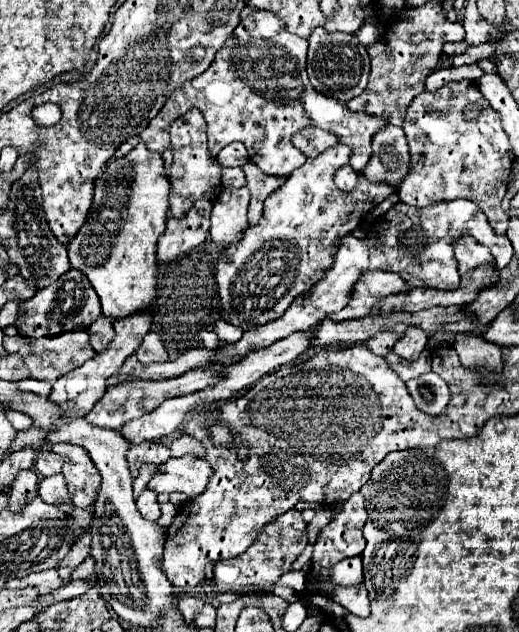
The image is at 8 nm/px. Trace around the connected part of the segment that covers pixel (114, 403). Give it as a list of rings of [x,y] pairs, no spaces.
[[[213,367],[209,371],[189,371],[189,373],[185,373],[185,375],[177,377],[177,379],[167,379],[167,381],[145,381],[145,383],[141,383],[141,381],[137,381],[137,383],[125,381],[125,383],[117,383],[117,385],[107,385],[103,397],[87,413],[87,419],[93,425],[99,425],[99,427],[121,429],[123,423],[127,423],[131,419],[137,419],[137,417],[143,417],[145,413],[151,413],[165,399],[189,395],[189,393],[195,393],[195,391],[205,389],[209,383],[215,383],[217,381],[217,371],[219,371],[219,367]]]

